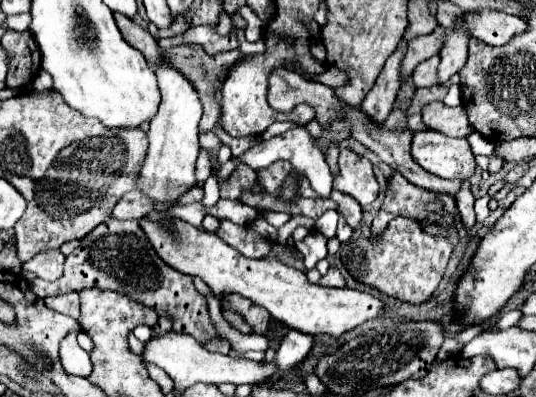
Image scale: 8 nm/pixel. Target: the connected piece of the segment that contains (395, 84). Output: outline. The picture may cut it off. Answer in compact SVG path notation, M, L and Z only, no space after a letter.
M402 40L396 52L386 60L374 88L366 94L360 106L374 124L384 124L392 112L394 100L400 92L400 62L404 58L404 52L406 52L406 42Z

